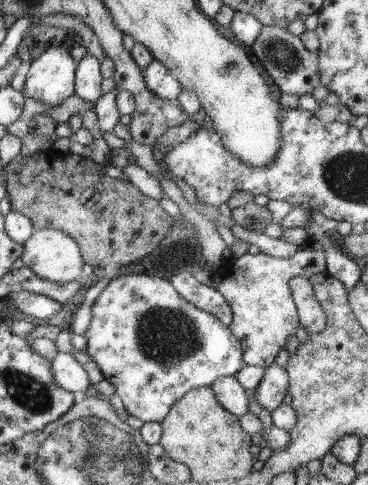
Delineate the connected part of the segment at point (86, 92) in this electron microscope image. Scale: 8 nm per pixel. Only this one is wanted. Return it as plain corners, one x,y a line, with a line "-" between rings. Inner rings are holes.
88,53
78,63
74,83
75,94
86,103
96,105
96,101
103,95
101,89
103,80
100,61

